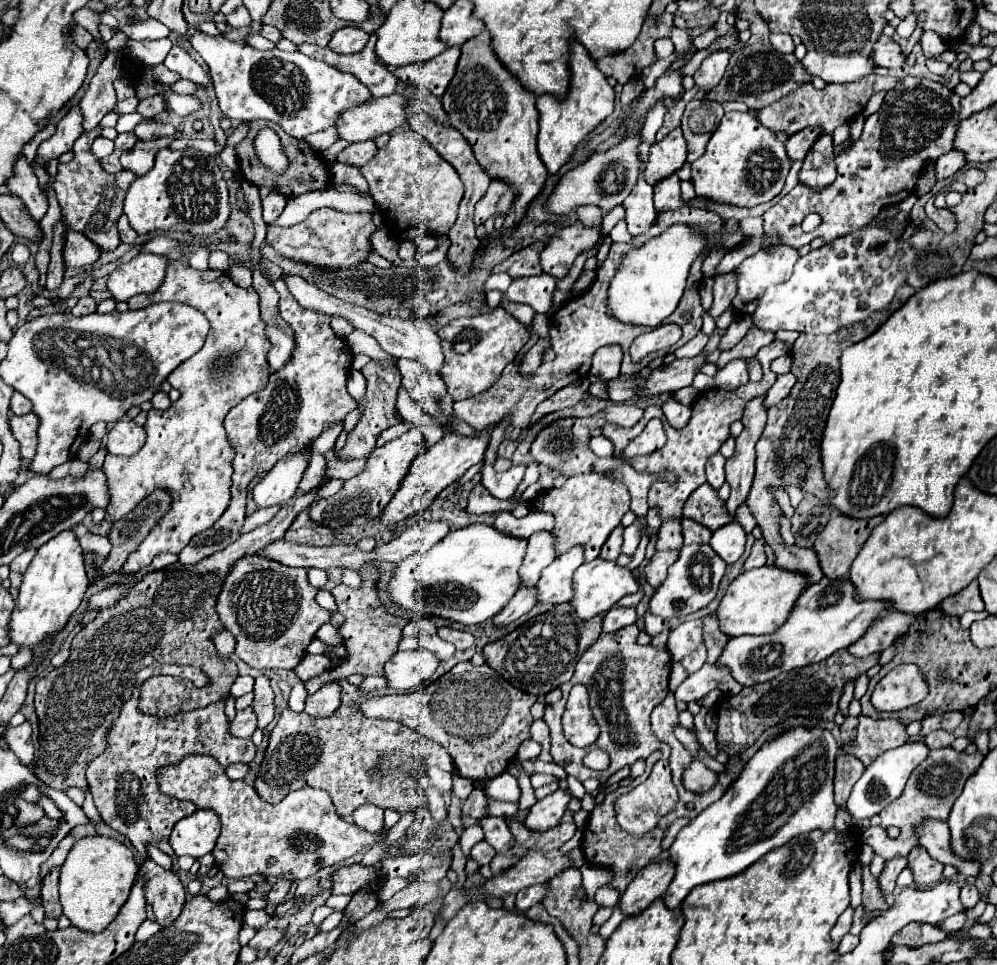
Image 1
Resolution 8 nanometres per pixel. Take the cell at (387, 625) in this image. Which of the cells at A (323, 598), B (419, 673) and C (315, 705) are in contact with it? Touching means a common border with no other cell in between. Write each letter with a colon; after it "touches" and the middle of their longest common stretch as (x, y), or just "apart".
A: touches (334, 599)
B: touches (387, 661)
C: touches (321, 687)

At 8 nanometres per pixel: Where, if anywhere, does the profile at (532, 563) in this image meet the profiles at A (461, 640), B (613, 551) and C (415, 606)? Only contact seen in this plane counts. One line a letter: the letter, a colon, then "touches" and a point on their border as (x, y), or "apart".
A: apart
B: apart
C: touches (521, 563)

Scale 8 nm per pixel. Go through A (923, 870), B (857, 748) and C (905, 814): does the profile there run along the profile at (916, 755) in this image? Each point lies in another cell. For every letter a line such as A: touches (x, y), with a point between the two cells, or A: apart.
A: apart
B: touches (883, 752)
C: touches (906, 783)

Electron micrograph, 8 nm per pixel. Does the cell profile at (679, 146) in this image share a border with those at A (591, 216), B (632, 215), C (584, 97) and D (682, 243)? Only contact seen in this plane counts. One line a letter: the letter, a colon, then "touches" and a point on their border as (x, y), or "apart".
A: apart
B: touches (646, 181)
C: apart
D: apart

